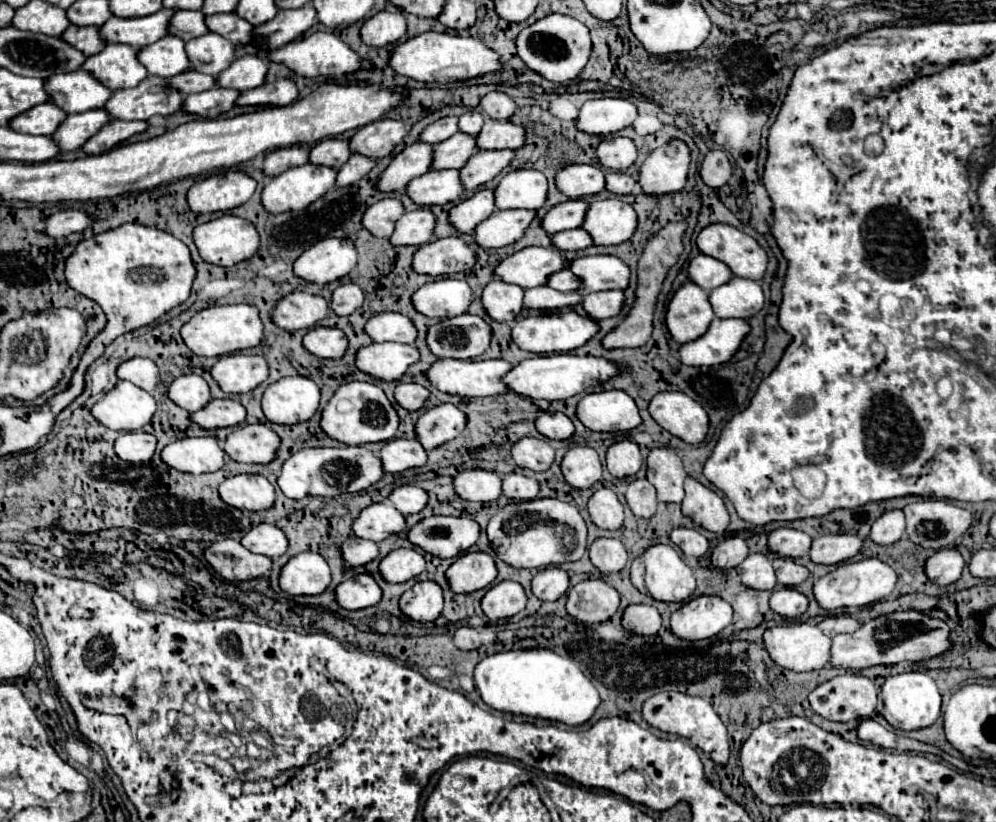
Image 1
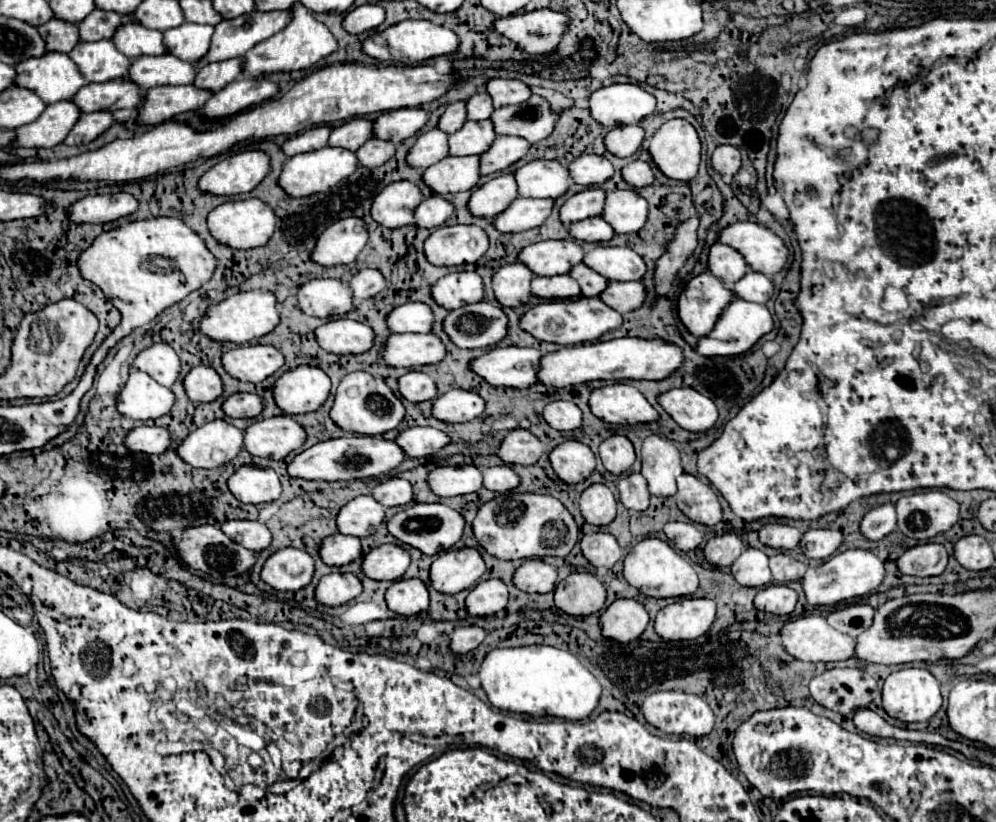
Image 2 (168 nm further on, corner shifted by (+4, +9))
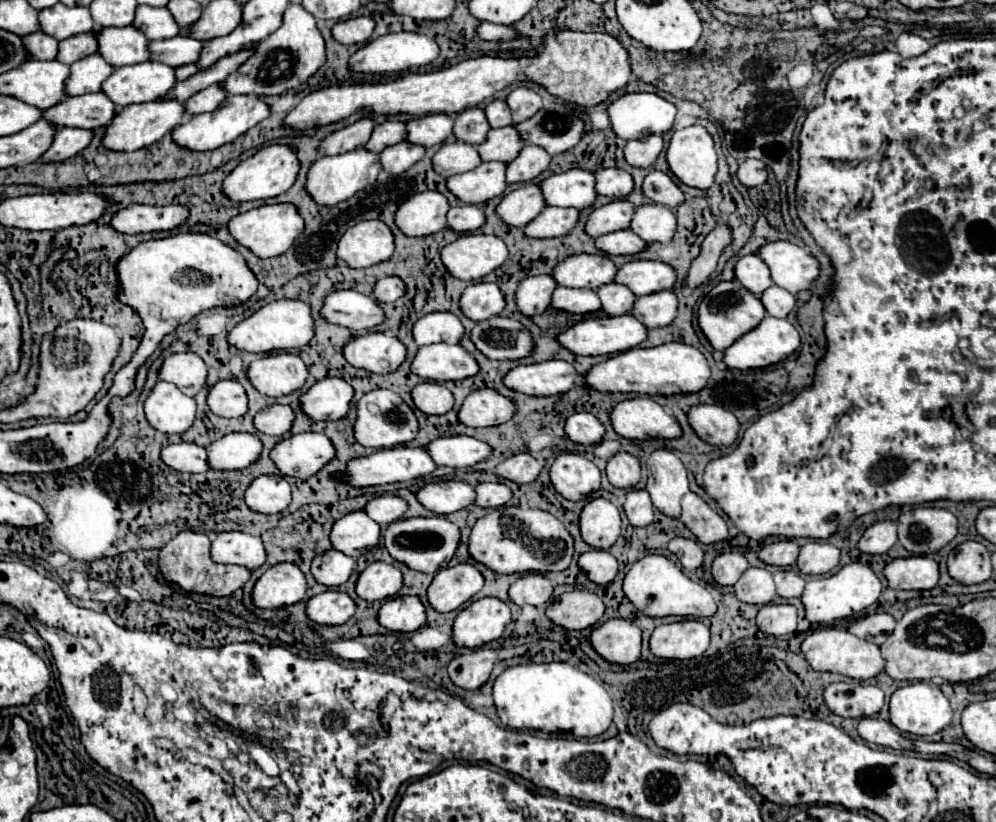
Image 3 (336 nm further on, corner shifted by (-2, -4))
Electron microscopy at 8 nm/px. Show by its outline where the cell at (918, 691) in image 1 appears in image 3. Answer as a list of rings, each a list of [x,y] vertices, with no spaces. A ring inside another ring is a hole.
[[[915,681],[897,689],[891,695],[889,701],[889,721],[901,729],[909,731],[913,735],[935,735],[941,729],[945,729],[951,723],[953,711],[949,705],[949,699],[941,693],[941,689],[929,681]]]

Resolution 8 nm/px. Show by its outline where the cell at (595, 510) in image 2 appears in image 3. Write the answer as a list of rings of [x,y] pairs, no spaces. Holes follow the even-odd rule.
[[[593,499],[579,517],[579,531],[587,545],[595,549],[609,549],[621,533],[621,517],[617,507],[607,499]]]

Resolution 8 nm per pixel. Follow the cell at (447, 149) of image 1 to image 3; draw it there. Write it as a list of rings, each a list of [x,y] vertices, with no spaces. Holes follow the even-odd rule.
[[[509,125],[509,127],[491,129],[487,135],[487,141],[477,149],[483,161],[511,163],[513,159],[517,159],[523,147],[525,147],[525,141],[521,139],[521,135],[517,135],[515,125]]]

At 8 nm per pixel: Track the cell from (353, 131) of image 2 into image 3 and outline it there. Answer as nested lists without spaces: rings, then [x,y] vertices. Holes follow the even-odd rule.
[[[385,121],[375,127],[369,143],[365,143],[365,149],[381,153],[385,147],[401,143],[407,135],[407,127],[401,121]]]

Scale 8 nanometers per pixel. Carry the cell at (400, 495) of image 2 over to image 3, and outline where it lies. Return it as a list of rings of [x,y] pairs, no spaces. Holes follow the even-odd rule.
[[[383,495],[383,497],[375,497],[371,499],[363,511],[379,525],[389,525],[397,519],[403,517],[403,513],[407,511],[407,503],[401,497],[393,497],[393,495]]]

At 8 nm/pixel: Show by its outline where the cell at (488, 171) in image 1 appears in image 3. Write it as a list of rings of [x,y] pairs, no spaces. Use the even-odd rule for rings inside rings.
[[[527,145],[519,153],[519,157],[507,165],[507,181],[519,183],[519,181],[531,181],[537,175],[541,175],[551,163],[551,155],[537,145]]]

